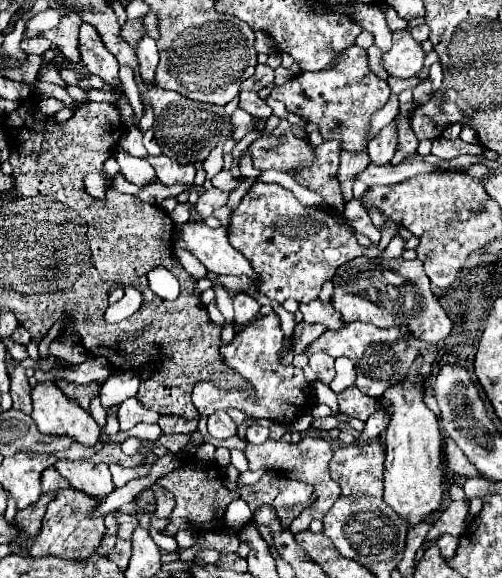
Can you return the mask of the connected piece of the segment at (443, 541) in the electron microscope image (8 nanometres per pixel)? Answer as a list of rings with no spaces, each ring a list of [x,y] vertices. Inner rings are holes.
[[[441,535],[437,539],[437,545],[441,549],[441,555],[445,559],[451,559],[455,555],[455,551],[457,551],[457,537],[453,537],[453,535]]]

